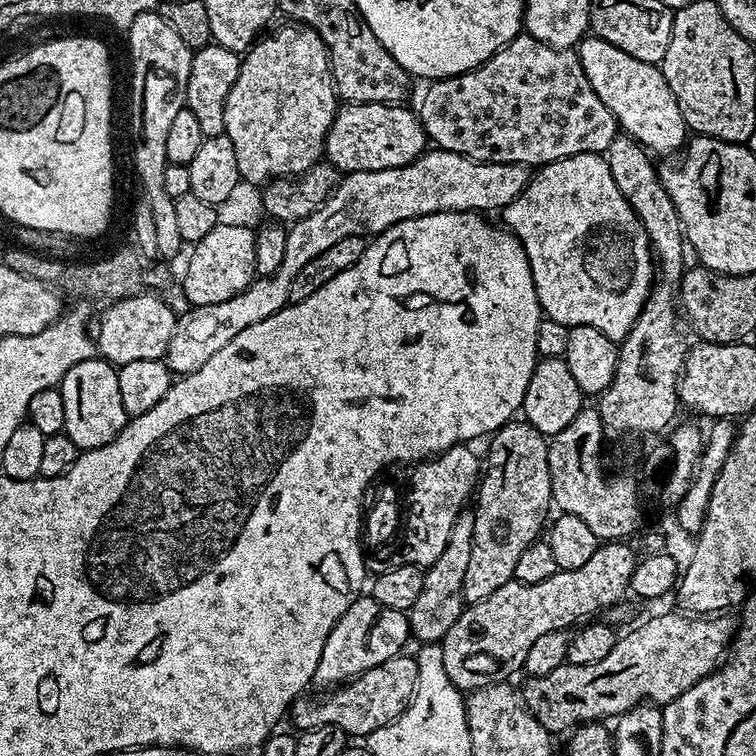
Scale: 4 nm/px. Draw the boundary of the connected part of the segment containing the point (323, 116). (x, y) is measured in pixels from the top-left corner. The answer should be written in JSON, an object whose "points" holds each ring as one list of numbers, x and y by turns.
{"points":[[299,22,289,25,289,28,280,28,273,36,265,35,253,43,240,61,238,82,234,82,226,98,224,135,234,142,234,158,238,158,241,181,248,183,249,180,257,186,281,178,298,178,306,170,321,163,326,134,334,122,338,107,327,46,308,25]]}

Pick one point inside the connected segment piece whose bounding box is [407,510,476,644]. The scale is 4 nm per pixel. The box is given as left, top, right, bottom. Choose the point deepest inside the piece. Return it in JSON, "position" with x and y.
{"position":[439,604]}

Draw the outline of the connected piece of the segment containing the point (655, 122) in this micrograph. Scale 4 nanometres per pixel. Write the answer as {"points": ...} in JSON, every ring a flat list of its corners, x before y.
{"points":[[594,34,580,40,578,55,590,86,594,86,594,94,602,98,602,102,614,114,617,125,627,135,643,144,652,154,679,153,685,147,690,129,684,120,684,111,678,106,674,90,670,90,663,71,657,65,638,62,638,58,630,58,626,50,618,50,618,46,610,46,610,42]]}

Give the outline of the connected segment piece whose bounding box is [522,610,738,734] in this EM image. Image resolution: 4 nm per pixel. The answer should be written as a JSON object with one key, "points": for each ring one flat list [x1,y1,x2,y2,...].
{"points":[[671,611,660,612,625,636,623,633,614,650,602,662,594,662,594,666,566,662,558,670,550,670,550,674,528,676,522,695,530,714,549,734,567,733,581,724,611,721,645,701,663,706,686,694,690,686,720,667,736,635,738,620,732,614,694,616]]}

